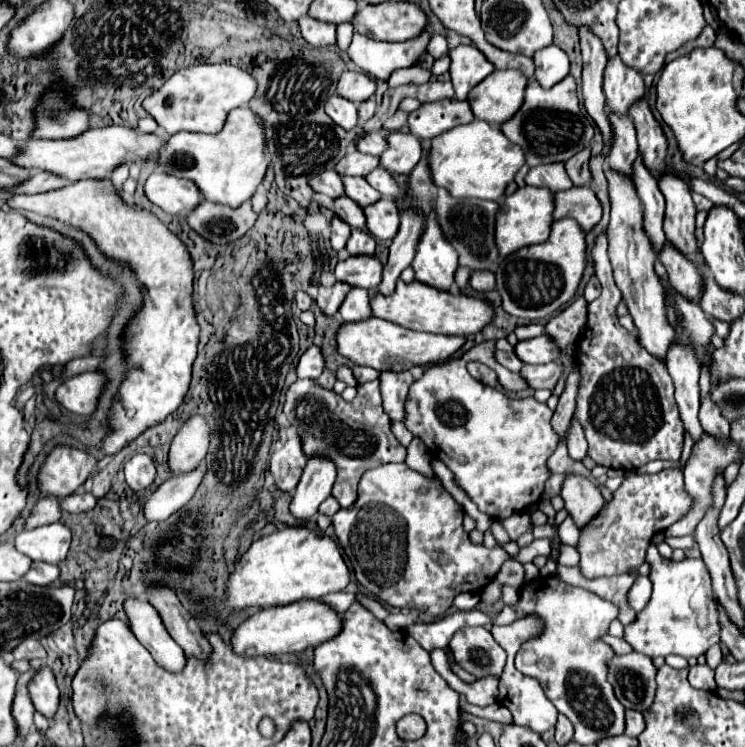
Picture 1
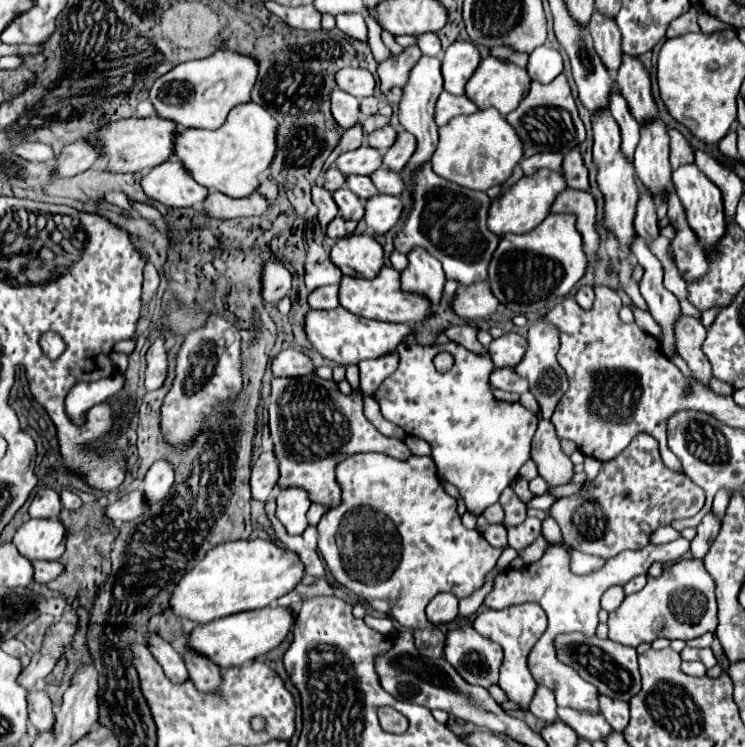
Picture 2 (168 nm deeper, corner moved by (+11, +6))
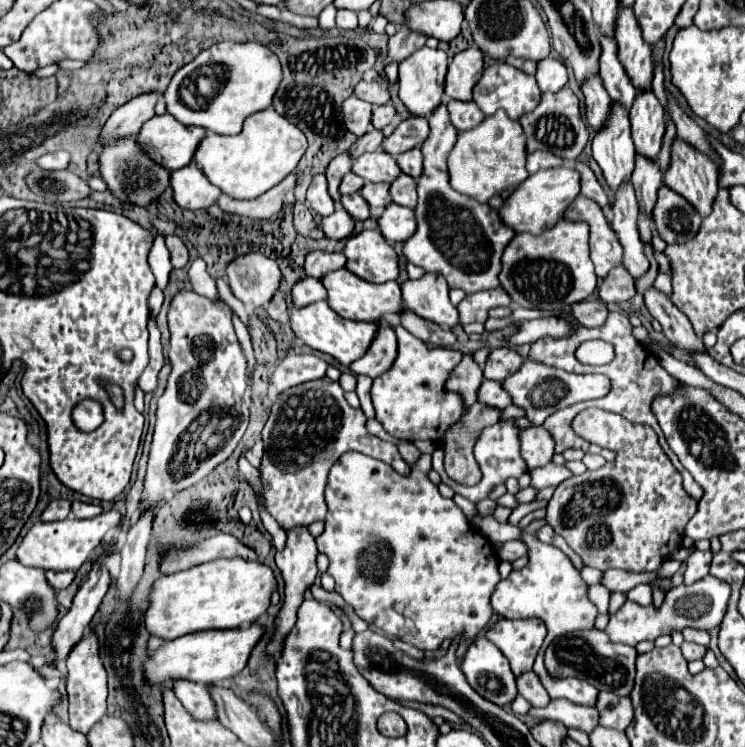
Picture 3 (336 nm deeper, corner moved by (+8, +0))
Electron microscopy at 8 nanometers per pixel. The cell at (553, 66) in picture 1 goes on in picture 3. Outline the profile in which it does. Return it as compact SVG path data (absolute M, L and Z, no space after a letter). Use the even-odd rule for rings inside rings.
M553 57L541 59L537 63L535 79L541 91L559 91L567 83L567 67Z

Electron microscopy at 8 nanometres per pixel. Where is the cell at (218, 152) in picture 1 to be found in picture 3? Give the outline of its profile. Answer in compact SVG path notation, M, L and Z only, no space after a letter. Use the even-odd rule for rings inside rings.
M275 109L253 113L245 119L241 133L221 137L207 131L195 151L195 163L201 167L205 177L219 187L225 195L235 199L255 199L281 183L293 169L307 149L305 135Z

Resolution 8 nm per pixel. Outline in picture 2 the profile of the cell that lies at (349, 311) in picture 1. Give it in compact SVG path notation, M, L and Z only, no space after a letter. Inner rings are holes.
M326 285L308 293L308 305L312 309L336 309L338 307L338 285Z

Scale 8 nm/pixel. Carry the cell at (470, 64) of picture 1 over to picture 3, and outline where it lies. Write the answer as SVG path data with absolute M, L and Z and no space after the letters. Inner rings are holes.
M469 47L453 57L445 79L445 95L459 101L471 101L471 89L483 75L483 53Z

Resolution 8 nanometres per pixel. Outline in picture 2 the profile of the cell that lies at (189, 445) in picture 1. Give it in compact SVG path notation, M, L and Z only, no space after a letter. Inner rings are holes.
M158 461L154 463L148 473L144 475L144 483L142 483L142 493L146 499L146 505L152 507L156 501L162 501L168 495L168 489L174 483L174 471L172 465L166 461Z

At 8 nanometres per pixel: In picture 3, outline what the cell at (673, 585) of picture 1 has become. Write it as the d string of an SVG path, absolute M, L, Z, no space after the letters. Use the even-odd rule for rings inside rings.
M711 575L703 577L701 581L693 585L679 585L667 591L663 605L661 607L641 607L639 603L629 603L631 607L621 607L617 613L609 617L609 625L605 633L613 643L623 643L635 647L641 641L655 641L661 635L671 635L673 631L683 631L685 627L691 629L701 629L701 631L711 631L721 625L721 619L727 609L727 599L729 599L729 585L723 583L721 579L715 579Z

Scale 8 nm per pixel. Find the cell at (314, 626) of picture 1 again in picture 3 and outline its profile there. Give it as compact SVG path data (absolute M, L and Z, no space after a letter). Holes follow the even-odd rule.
M251 623L249 627L197 631L183 635L179 639L167 641L151 655L151 659L145 663L145 675L151 683L161 683L161 685L173 679L189 679L203 685L217 685L223 679L235 677L247 667L249 655L253 647L261 641L263 631L265 629L259 623Z

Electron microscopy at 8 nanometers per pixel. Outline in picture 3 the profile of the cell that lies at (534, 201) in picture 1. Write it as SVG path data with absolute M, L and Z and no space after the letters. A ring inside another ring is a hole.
M557 167L557 169L543 169L535 175L529 175L505 201L499 209L501 221L513 229L515 233L529 233L529 235L541 235L543 231L551 229L561 217L567 205L579 195L579 173L569 167Z

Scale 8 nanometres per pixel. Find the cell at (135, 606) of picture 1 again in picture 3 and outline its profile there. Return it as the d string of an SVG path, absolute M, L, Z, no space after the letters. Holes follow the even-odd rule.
M185 679L173 681L173 693L183 703L183 707L195 717L195 719L215 719L215 705L207 693L205 685L191 683Z

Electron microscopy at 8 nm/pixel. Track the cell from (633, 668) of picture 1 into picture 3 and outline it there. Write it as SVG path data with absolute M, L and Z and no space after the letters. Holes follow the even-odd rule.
M573 631L559 639L553 639L545 649L545 667L555 677L579 677L589 681L599 691L611 691L619 697L629 697L635 681L635 657L633 647L611 643L605 631Z

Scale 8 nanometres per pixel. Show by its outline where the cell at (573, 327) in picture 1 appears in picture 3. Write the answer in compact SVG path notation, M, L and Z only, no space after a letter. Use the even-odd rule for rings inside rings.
M531 357L523 361L521 369L515 375L505 379L503 387L505 391L509 391L513 403L527 411L527 419L533 421L533 425L543 425L547 415L553 415L563 407L569 407L587 399L599 399L609 391L609 383L605 375L569 375L567 371L537 363Z

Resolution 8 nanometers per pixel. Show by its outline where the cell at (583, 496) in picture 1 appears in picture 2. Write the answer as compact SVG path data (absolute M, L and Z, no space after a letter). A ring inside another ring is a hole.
M540 419L540 425L534 433L530 459L536 463L538 475L548 483L548 487L568 485L574 475L572 461L562 453L554 425L546 419Z

